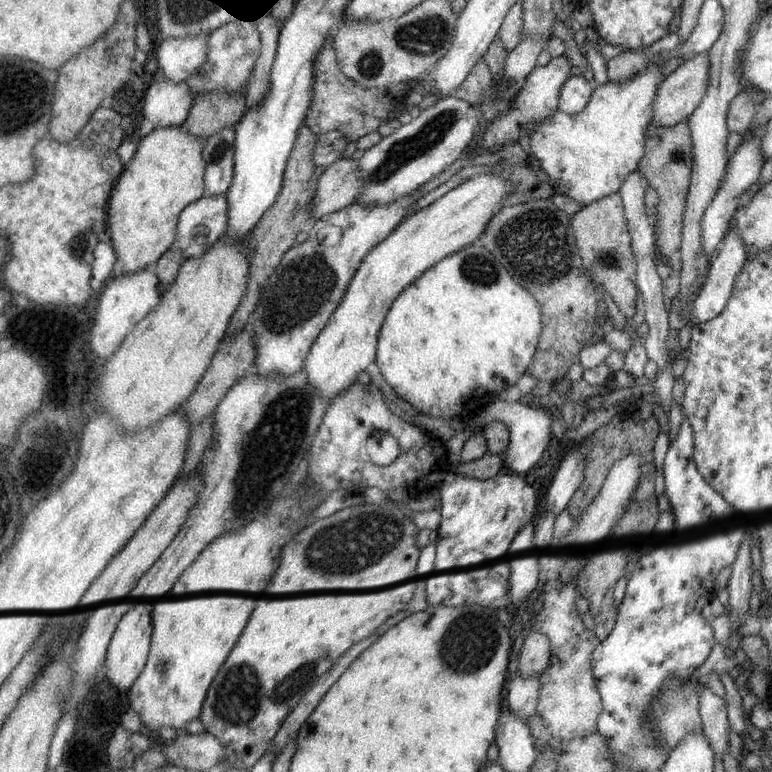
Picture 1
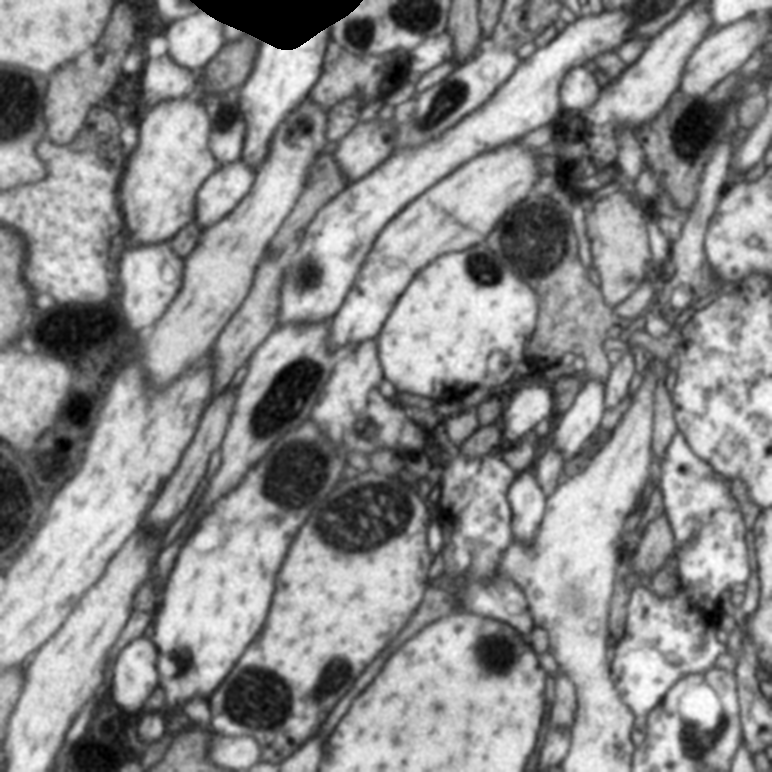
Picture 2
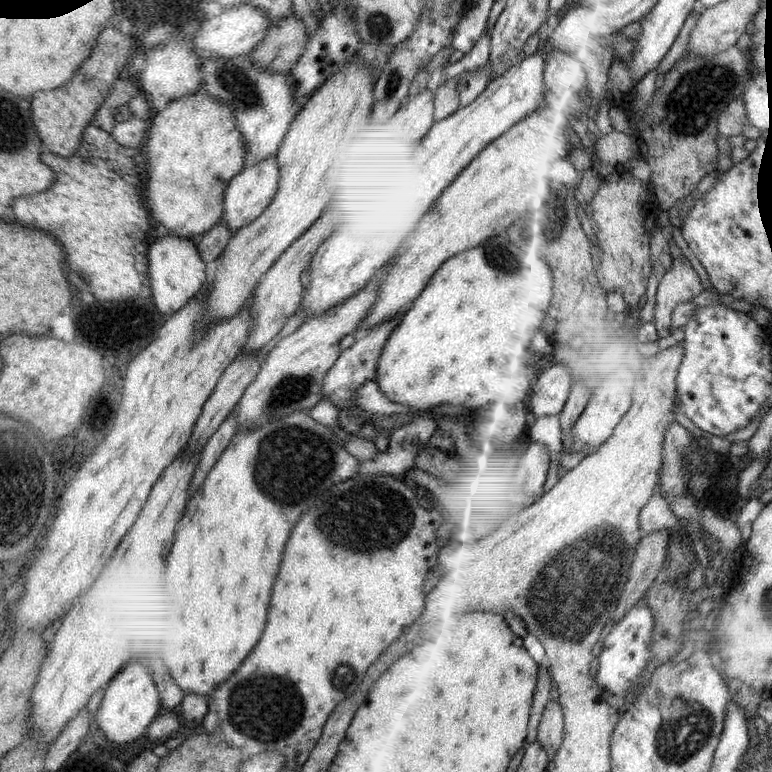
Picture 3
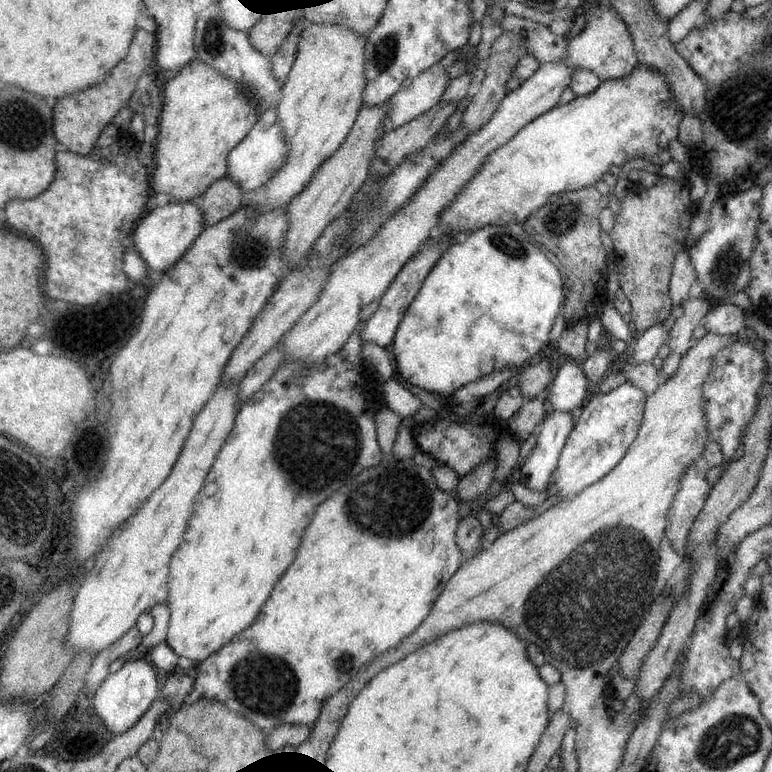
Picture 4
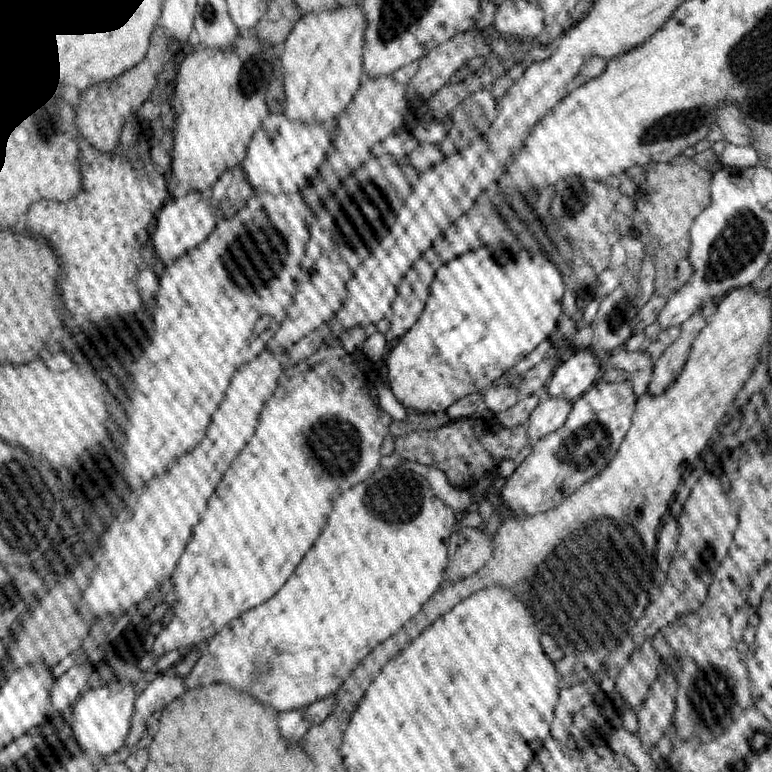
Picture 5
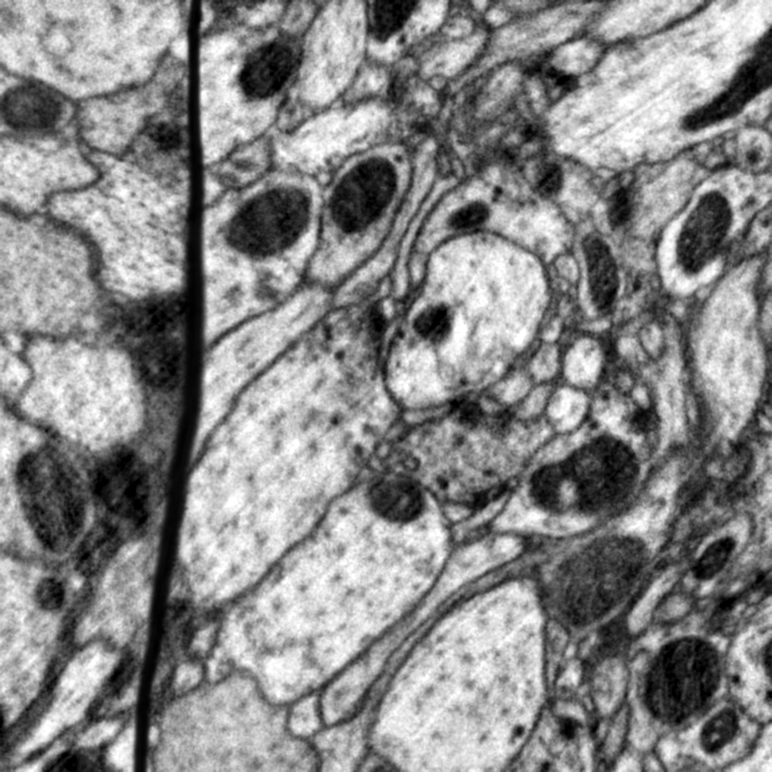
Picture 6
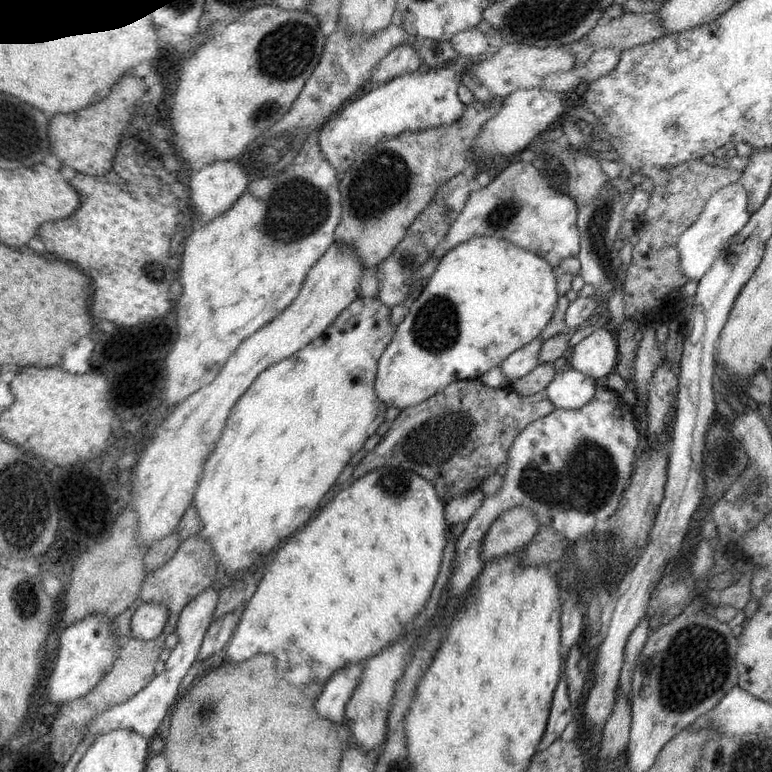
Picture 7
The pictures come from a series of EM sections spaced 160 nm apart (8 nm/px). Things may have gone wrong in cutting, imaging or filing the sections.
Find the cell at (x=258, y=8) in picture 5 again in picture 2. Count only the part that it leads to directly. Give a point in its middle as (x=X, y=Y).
(x=194, y=41)

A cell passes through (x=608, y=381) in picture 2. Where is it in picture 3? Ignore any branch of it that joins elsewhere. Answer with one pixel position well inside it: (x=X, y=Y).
(x=612, y=399)

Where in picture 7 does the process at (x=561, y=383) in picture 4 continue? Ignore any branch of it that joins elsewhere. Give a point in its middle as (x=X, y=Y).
(x=597, y=354)

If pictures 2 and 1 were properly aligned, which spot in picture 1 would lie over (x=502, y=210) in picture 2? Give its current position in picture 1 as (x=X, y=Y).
(x=509, y=213)

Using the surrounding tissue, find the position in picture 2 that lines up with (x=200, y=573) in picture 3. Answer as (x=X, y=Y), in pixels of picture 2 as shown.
(x=206, y=573)

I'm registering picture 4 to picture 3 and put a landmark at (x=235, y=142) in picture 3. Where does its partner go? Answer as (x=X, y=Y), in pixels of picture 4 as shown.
(x=221, y=128)

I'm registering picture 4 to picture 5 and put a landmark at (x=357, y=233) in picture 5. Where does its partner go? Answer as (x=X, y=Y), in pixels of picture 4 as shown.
(x=365, y=212)

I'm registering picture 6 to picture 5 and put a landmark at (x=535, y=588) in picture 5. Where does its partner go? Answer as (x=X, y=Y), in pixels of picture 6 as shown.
(x=540, y=588)

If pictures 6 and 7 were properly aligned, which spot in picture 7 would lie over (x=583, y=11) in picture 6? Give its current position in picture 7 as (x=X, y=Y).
(x=602, y=26)

